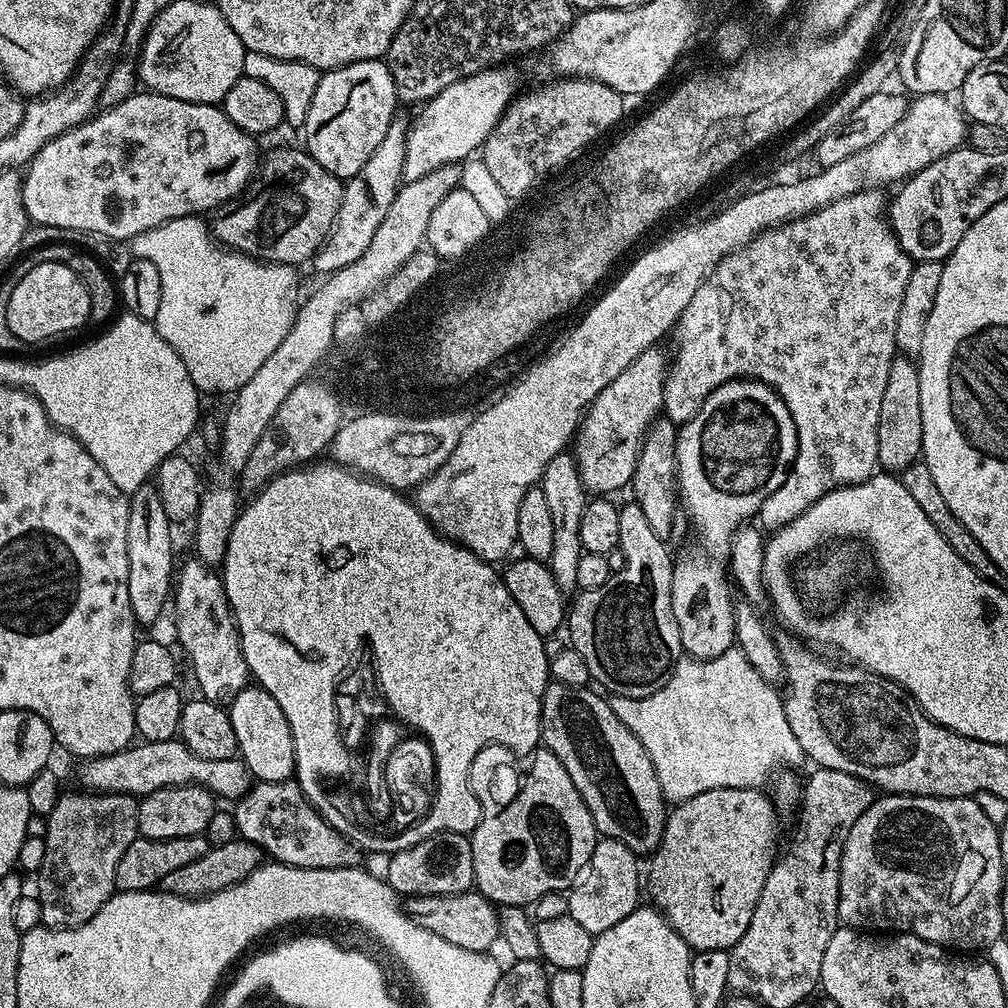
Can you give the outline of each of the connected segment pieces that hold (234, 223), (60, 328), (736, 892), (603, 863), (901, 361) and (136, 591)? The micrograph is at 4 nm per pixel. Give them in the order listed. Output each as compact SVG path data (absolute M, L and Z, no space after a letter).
M303 147L276 148L261 159L251 184L240 193L235 203L221 204L211 213L210 232L221 245L247 256L270 264L300 266L303 260L311 261L315 257L316 251L332 233L332 223L336 221L343 197L344 184L341 180L322 170L322 166L318 166L318 162L314 162L314 158Z
M59 259L54 262L36 264L18 286L14 286L14 294L10 294L10 306L6 306L6 318L10 321L10 330L18 334L25 345L36 344L39 340L48 340L51 336L60 336L63 332L72 332L83 324L89 323L90 294L86 294L86 286L70 270L66 262Z
M715 788L714 790L706 790L702 794L694 794L694 798L689 800L681 800L675 805L676 808L667 813L666 819L664 821L664 833L660 839L659 846L656 847L654 855L651 857L652 865L649 866L648 872L646 868L646 892L652 895L651 903L654 905L656 911L660 912L668 920L668 925L671 926L675 932L680 935L680 937L688 943L689 948L695 950L696 952L701 952L702 950L730 950L738 942L738 938L742 938L742 934L746 934L746 926L750 926L750 918L754 918L754 906L758 906L758 898L762 894L762 886L766 886L766 878L770 874L772 865L778 856L778 848L776 852L776 808L777 805L773 803L771 799L767 800L763 796L763 791L760 788Z
M608 837L599 839L594 848L594 854L584 871L580 874L576 884L569 889L567 915L581 924L593 936L600 935L611 926L616 926L618 922L626 918L626 915L632 913L636 907L639 907L640 900L638 896L642 894L642 872L638 870L637 855L628 847L620 842Z
M897 354L890 362L882 411L878 414L878 465L885 473L903 474L921 459L923 451L920 366L913 357Z
M147 482L137 492L131 493L128 501L126 522L126 562L128 577L126 590L130 590L130 606L136 615L137 625L152 624L164 612L164 603L169 603L174 586L174 564L172 568L173 521L162 510L162 498L158 498L155 483Z

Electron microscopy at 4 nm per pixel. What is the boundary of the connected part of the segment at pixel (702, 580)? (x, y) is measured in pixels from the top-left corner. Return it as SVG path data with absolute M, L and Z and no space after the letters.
M731 380L722 386L715 388L707 398L702 402L702 406L685 424L679 425L676 434L676 483L678 485L678 499L682 505L683 511L692 519L692 528L696 531L696 536L700 539L700 548L704 553L696 556L693 560L688 560L685 564L680 562L673 563L672 566L672 609L674 618L678 622L678 634L684 647L684 652L689 657L697 660L709 660L718 654L722 654L726 649L736 644L736 631L734 630L734 614L736 613L736 604L732 600L733 585L730 583L730 557L728 551L732 545L732 535L748 521L752 516L755 517L760 511L762 502L782 486L782 482L788 477L792 467L792 460L796 456L796 431L794 430L794 418L790 418L790 410L786 402L768 384L763 384L760 380Z

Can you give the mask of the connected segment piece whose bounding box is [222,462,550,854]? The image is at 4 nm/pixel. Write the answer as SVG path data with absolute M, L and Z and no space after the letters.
M312 462L307 466L297 466L289 471L282 472L274 477L270 483L261 488L259 492L251 497L252 500L248 505L241 507L236 513L236 521L230 530L230 542L226 546L226 554L222 565L222 579L224 582L224 593L228 599L228 605L232 607L232 617L236 620L236 629L240 635L240 649L242 650L242 658L246 658L246 666L250 673L251 679L255 681L261 688L265 688L270 694L270 698L274 698L274 702L278 702L278 706L282 706L282 714L286 714L286 722L290 722L290 730L294 738L294 750L296 751L296 771L294 780L299 784L304 792L304 797L320 812L322 818L333 828L335 824L344 824L344 816L340 816L340 812L336 812L336 804L324 804L324 800L320 800L320 788L316 788L316 780L320 780L320 776L336 776L336 772L344 772L344 748L340 748L340 740L336 740L336 732L332 732L332 672L336 672L336 668L340 668L340 664L344 664L344 660L348 660L348 652L352 652L352 648L356 648L356 636L364 636L364 632L368 632L368 637L372 640L374 650L380 664L380 676L384 676L384 688L388 688L388 696L392 696L392 704L396 704L396 708L400 708L400 712L404 712L404 716L408 716L408 720L412 720L412 724L420 724L420 728L424 728L424 732L428 732L428 736L432 736L432 744L436 744L436 756L440 756L440 804L436 804L436 812L432 812L432 816L428 816L428 820L424 820L424 824L420 824L420 828L416 828L416 832L412 832L412 836L404 836L404 844L400 844L400 840L396 840L396 844L368 844L368 854L391 854L398 850L406 850L410 846L414 846L418 842L422 842L426 838L430 838L436 832L463 832L470 834L479 826L482 819L479 803L475 800L474 794L471 792L470 782L468 781L468 771L470 770L471 760L476 754L487 744L501 744L508 747L517 757L527 757L536 751L541 743L540 739L540 715L542 714L542 706L544 705L544 692L548 689L550 683L550 652L544 649L546 644L545 637L539 636L534 630L534 626L530 626L530 622L526 622L526 614L522 614L522 609L518 607L518 602L514 602L514 598L510 598L510 590L506 590L504 585L504 577L499 571L495 572L493 565L487 560L478 558L469 548L463 548L461 544L456 544L453 540L445 540L432 523L427 520L420 509L416 507L411 499L408 500L403 491L395 488L389 488L388 485L380 483L378 480L371 479L363 474L357 474L353 469L346 468L342 464L335 462L327 462L328 464L320 464L321 462Z

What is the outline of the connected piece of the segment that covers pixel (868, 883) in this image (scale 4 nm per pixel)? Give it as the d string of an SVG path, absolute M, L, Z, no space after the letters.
M884 794L873 799L870 807L854 822L850 834L844 843L840 859L840 901L838 902L839 923L861 930L899 930L912 932L931 944L942 946L946 950L955 950L960 954L972 954L975 948L986 950L995 940L1005 935L1006 925L1002 922L1002 906L1000 891L1006 878L1006 870L1002 866L1002 846L1000 830L997 824L990 822L986 814L978 806L974 798L959 796L958 798L938 798L937 796L897 796Z

